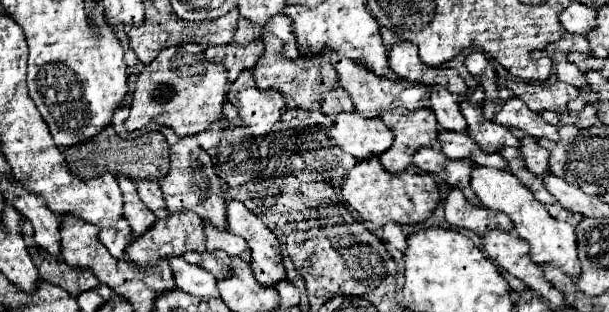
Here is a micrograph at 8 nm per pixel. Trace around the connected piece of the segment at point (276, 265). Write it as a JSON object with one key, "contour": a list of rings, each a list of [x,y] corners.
{"contour":[[[228,201],[228,231],[246,239],[252,251],[252,271],[260,285],[274,287],[286,281],[286,269],[282,265],[280,241],[276,235],[240,201]]]}

